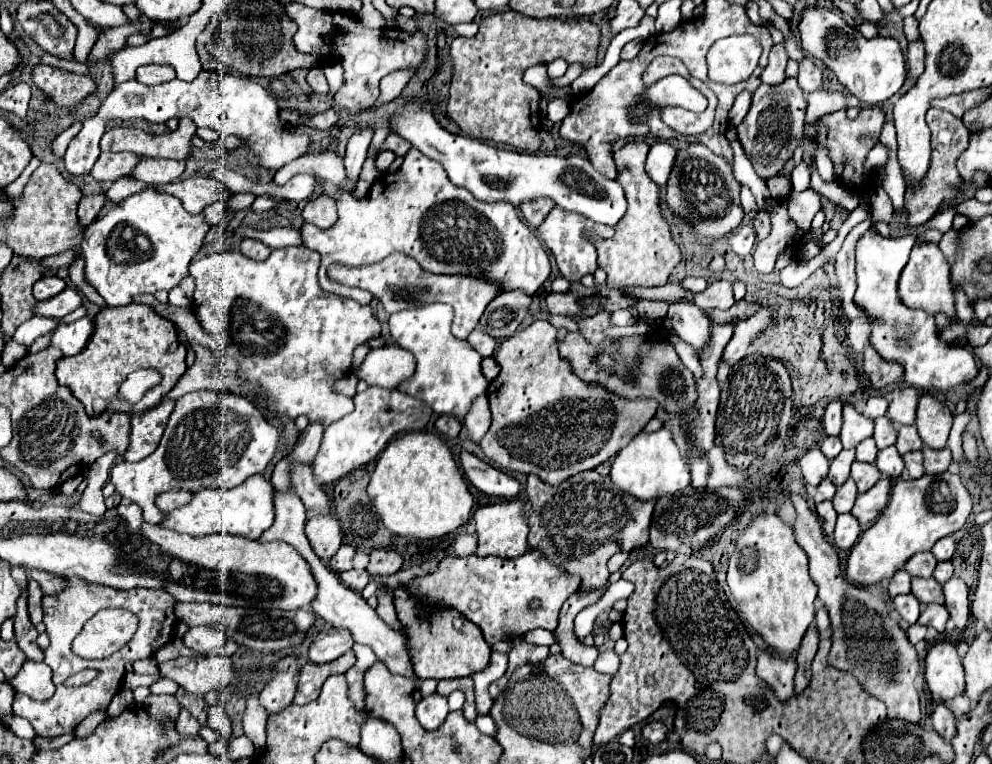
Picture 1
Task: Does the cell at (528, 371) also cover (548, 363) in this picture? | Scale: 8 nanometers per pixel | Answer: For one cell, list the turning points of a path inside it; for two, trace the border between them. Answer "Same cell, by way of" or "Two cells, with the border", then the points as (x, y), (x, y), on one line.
Same cell, by way of (538, 368)

